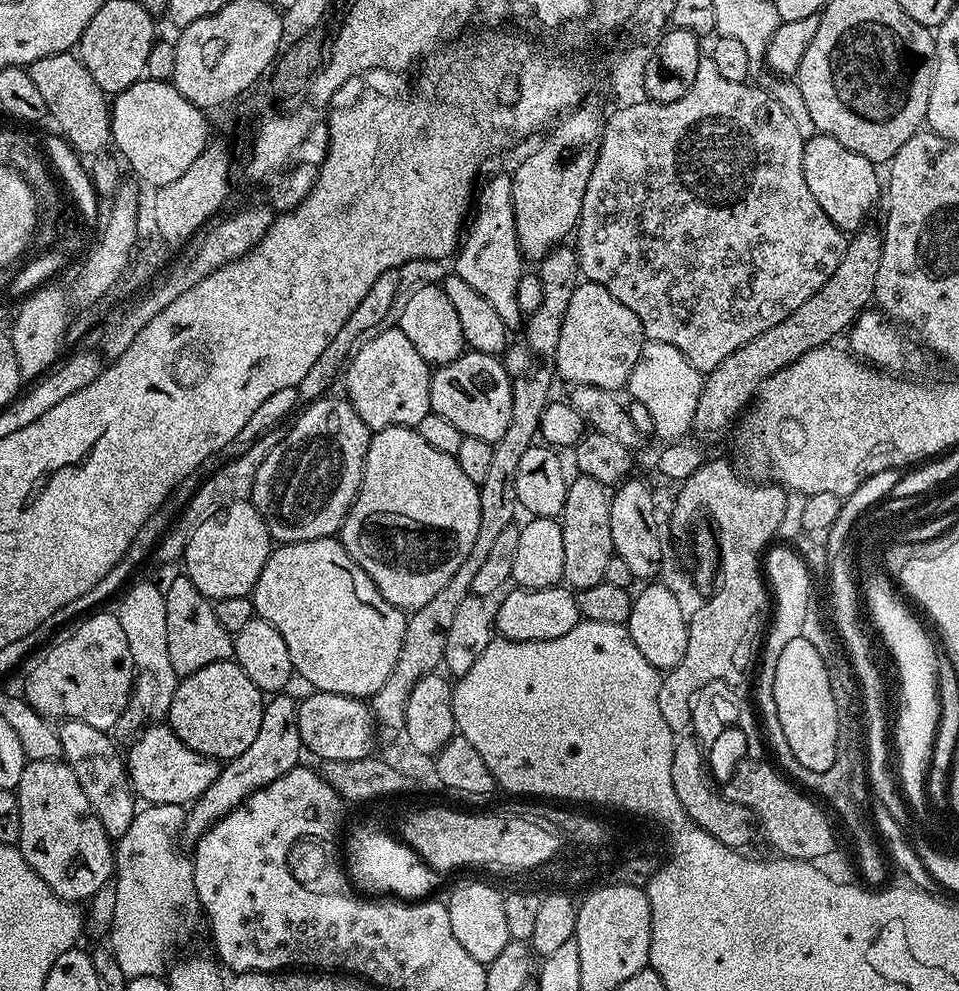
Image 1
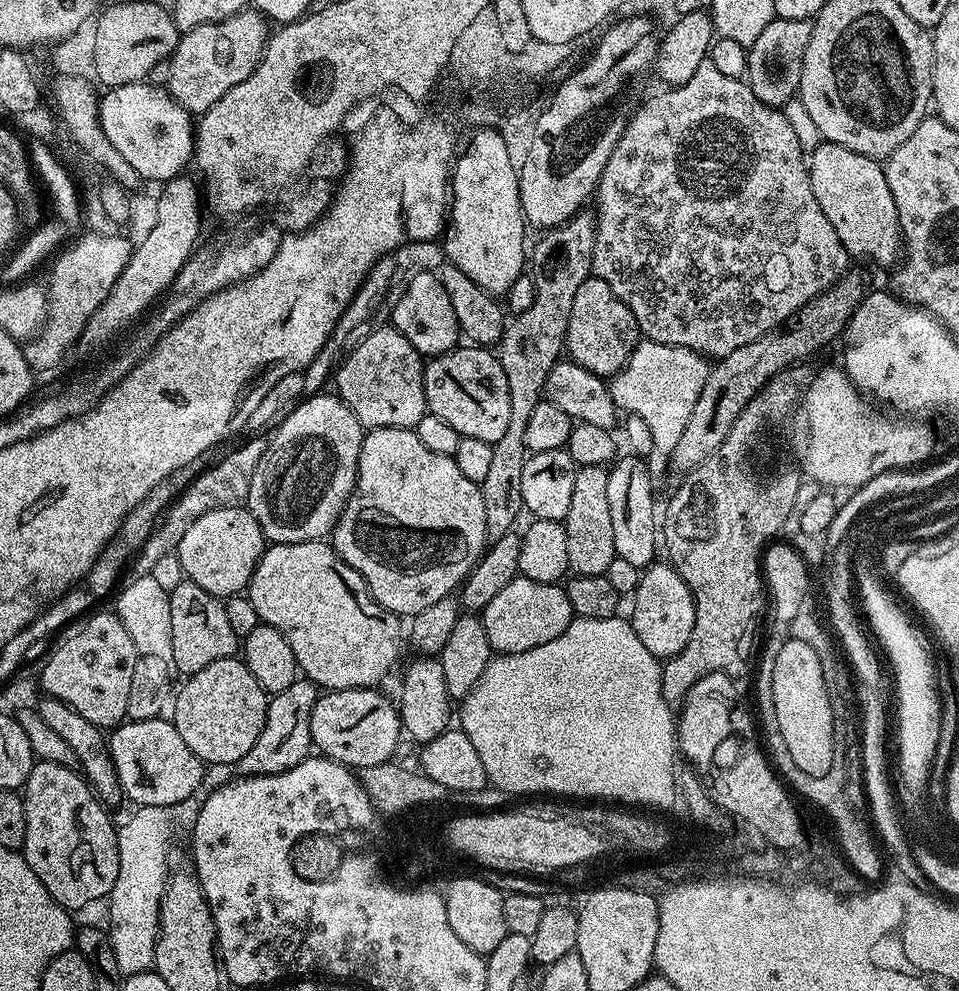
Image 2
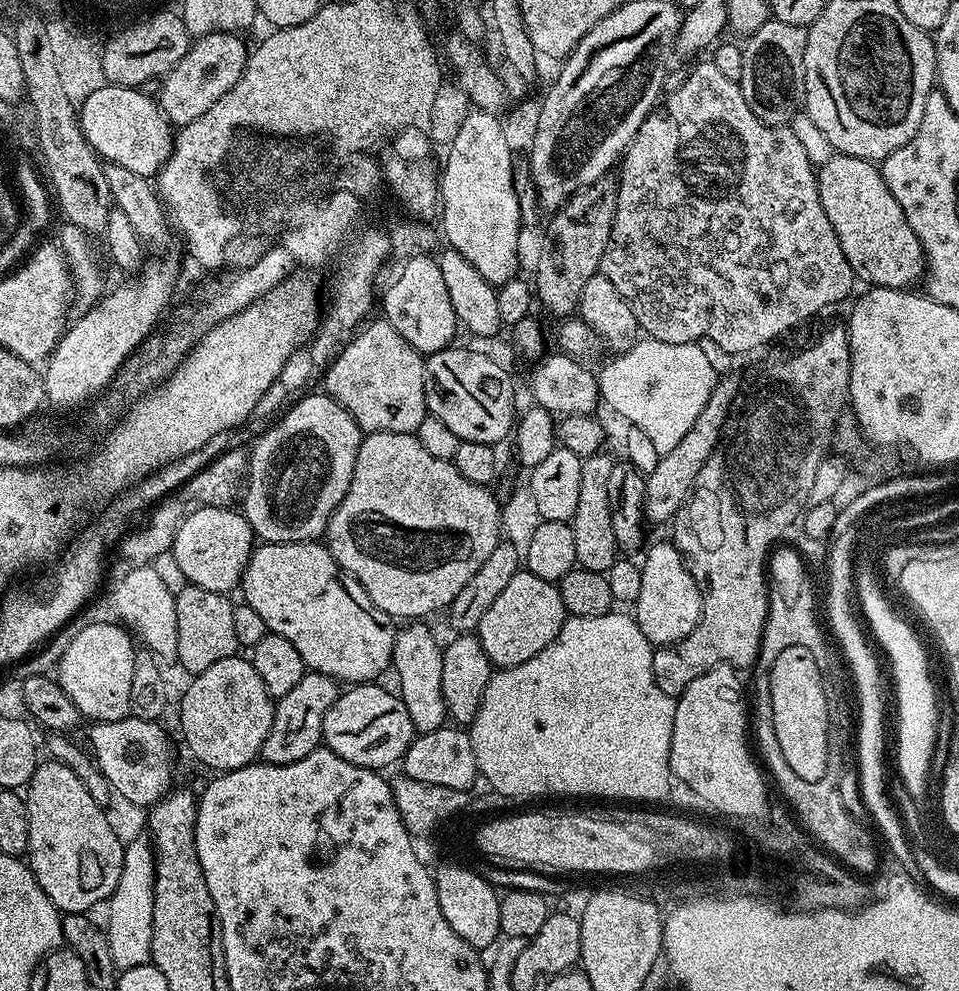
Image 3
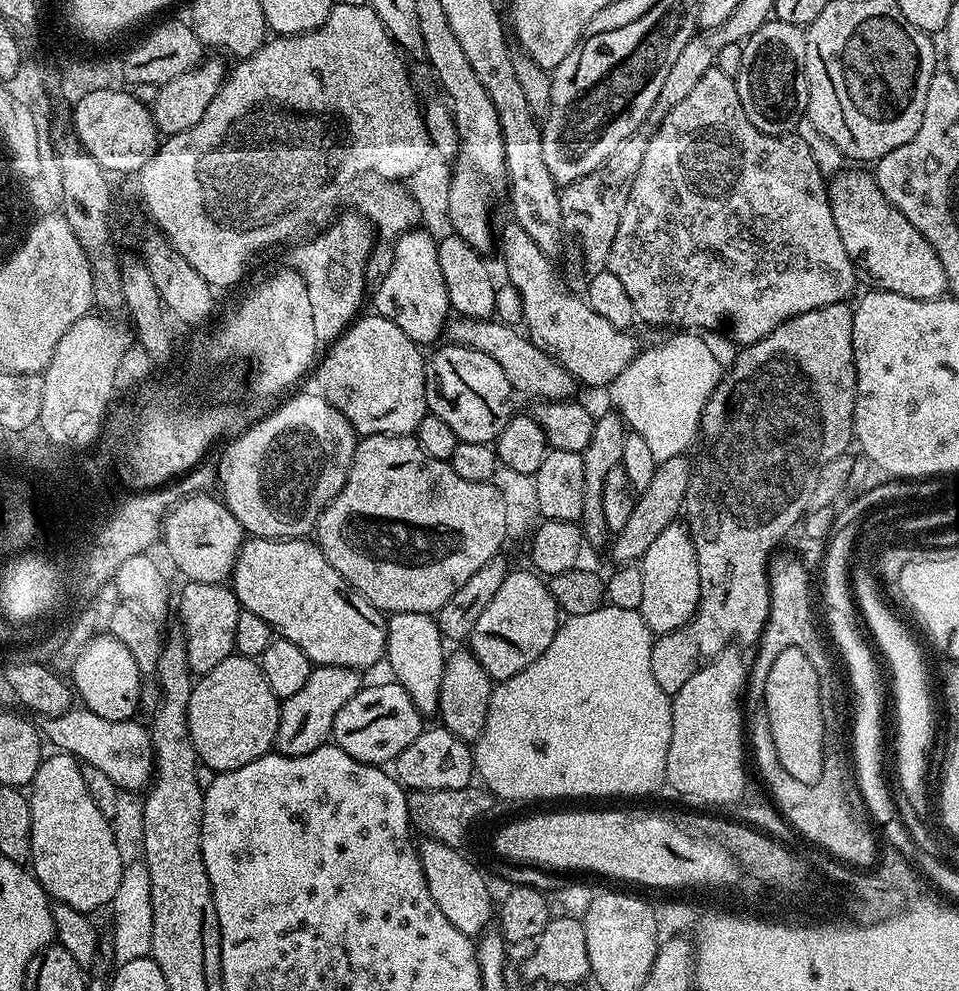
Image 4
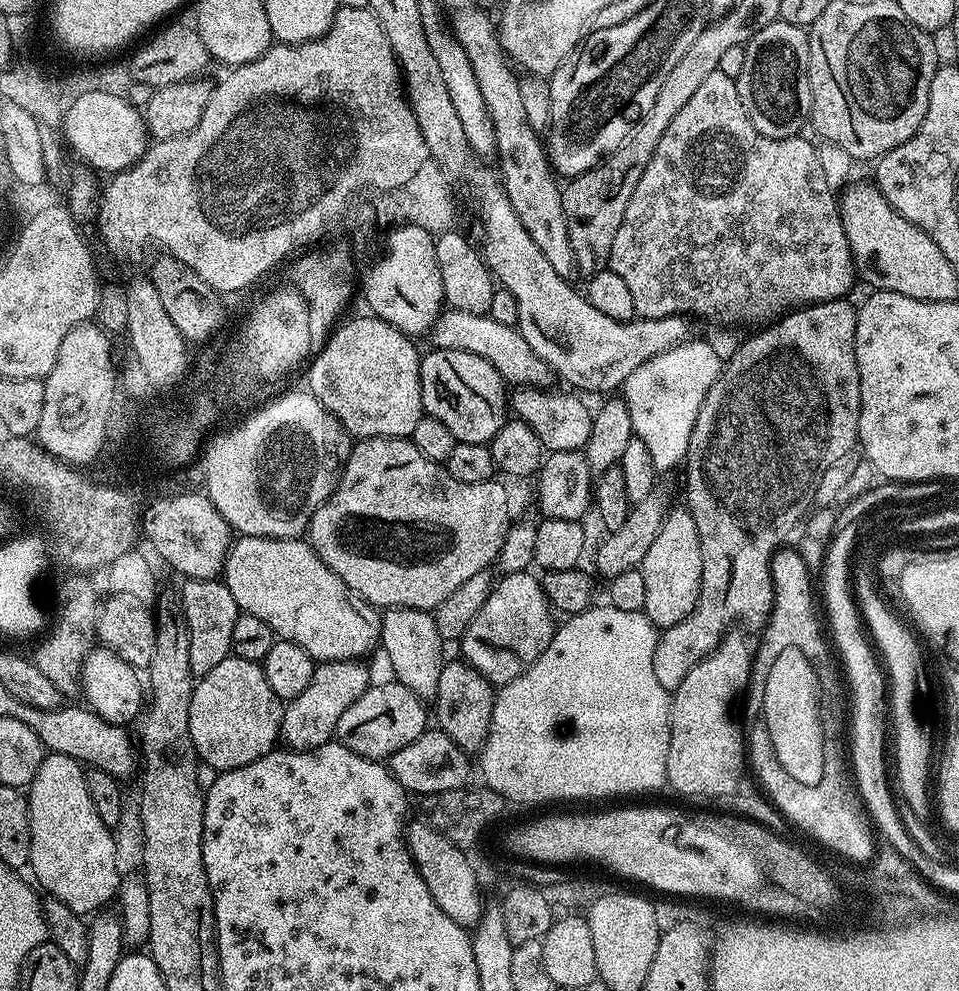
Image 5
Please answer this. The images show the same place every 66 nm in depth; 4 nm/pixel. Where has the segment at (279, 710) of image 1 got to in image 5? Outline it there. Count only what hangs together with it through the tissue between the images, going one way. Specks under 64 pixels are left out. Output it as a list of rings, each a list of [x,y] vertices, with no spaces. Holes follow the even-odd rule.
[[[326,660],[317,663],[314,678],[310,678],[310,686],[306,686],[306,690],[302,690],[298,698],[284,704],[284,717],[280,727],[283,743],[288,743],[285,745],[294,752],[313,752],[323,744],[329,743],[336,735],[338,718],[342,718],[342,714],[346,714],[346,710],[350,710],[350,706],[354,706],[358,698],[362,698],[362,694],[368,687],[370,687],[368,668],[360,660]]]

